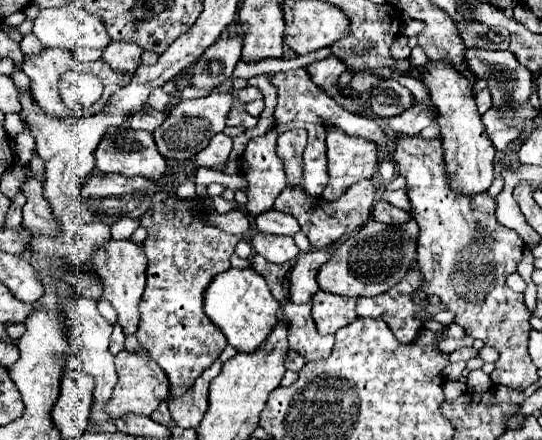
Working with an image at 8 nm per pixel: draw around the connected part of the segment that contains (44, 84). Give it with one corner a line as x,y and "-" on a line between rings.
43,49
39,55
23,57
23,73
31,79
31,93
45,113
67,117
67,107
59,97
59,75
75,67
75,57
69,49

